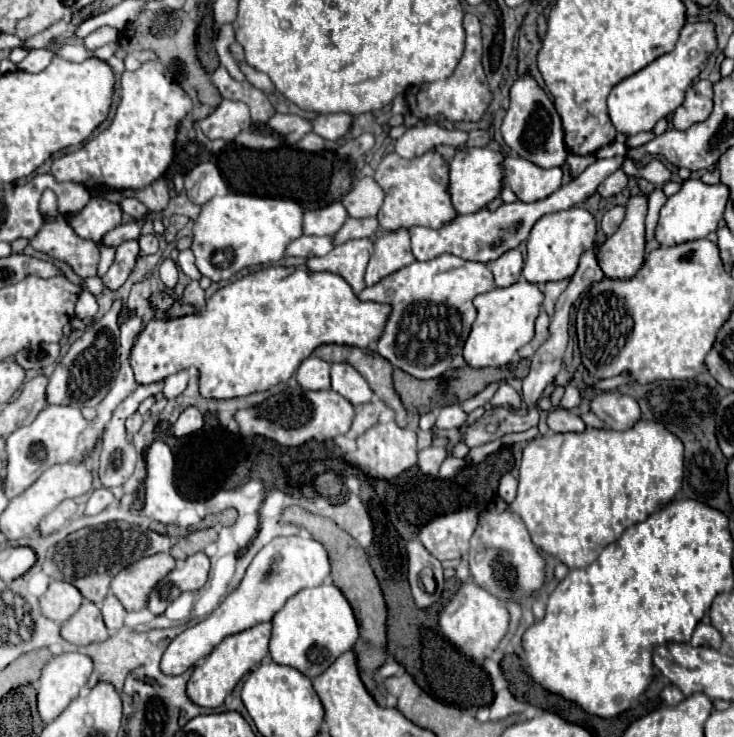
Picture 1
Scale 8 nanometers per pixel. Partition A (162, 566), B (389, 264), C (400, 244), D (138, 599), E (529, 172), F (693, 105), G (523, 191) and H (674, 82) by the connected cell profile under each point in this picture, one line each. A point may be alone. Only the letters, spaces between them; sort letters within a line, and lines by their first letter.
A D
B C
E G
F
H

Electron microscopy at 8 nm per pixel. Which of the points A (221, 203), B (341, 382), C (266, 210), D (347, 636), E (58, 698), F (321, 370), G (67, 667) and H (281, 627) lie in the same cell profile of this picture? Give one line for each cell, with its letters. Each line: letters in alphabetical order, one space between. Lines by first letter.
A C
B
D H
E G
F

